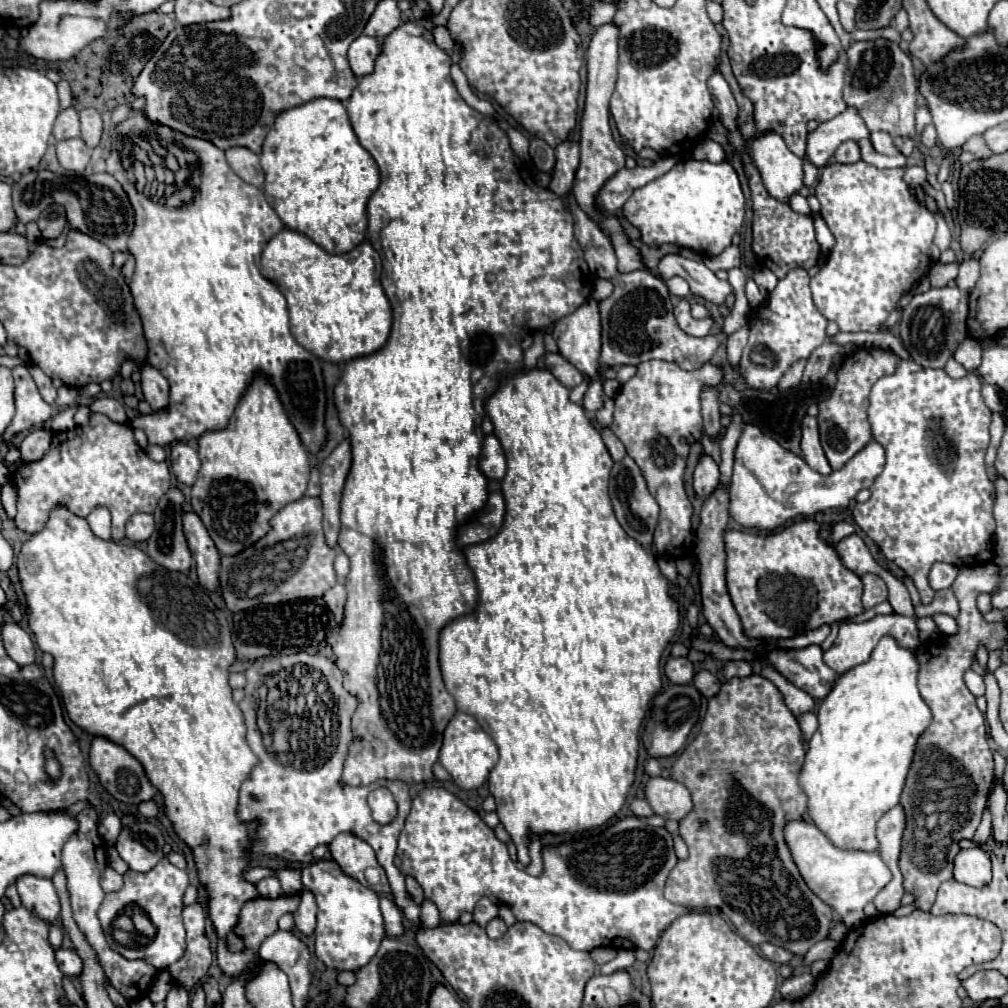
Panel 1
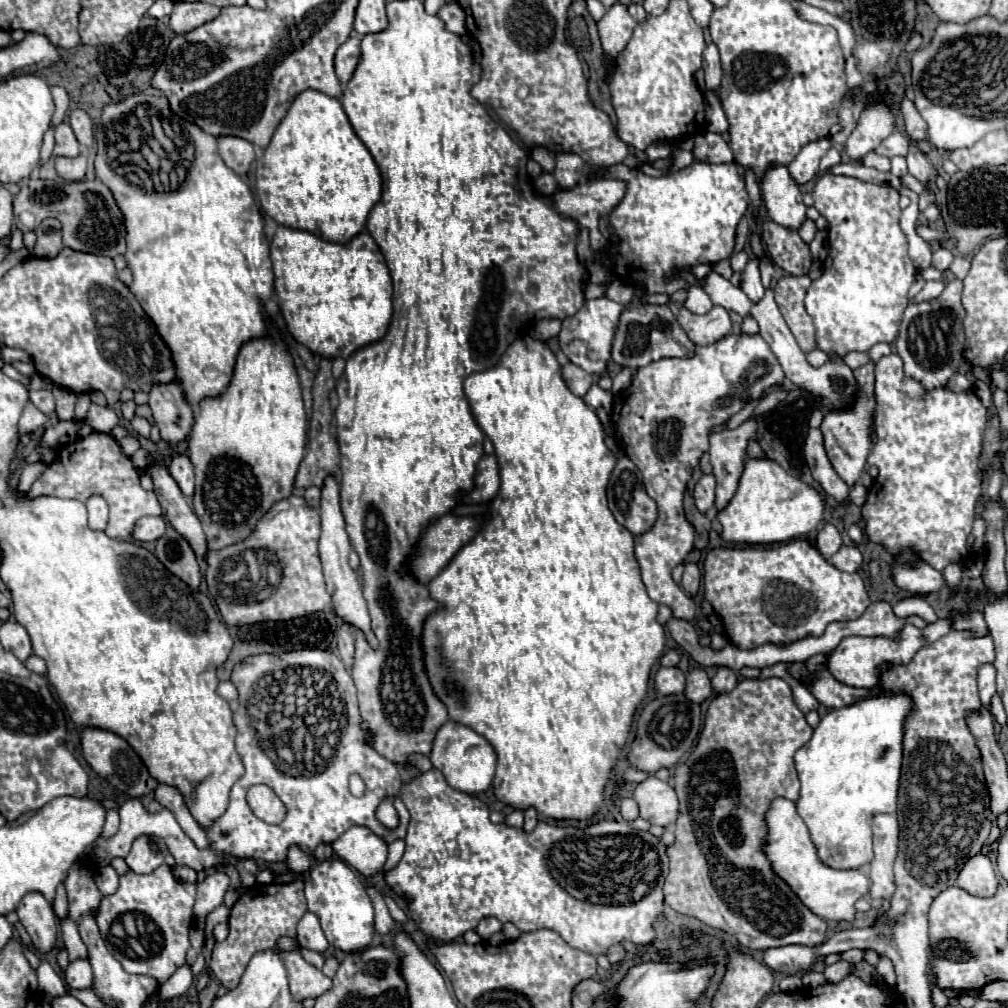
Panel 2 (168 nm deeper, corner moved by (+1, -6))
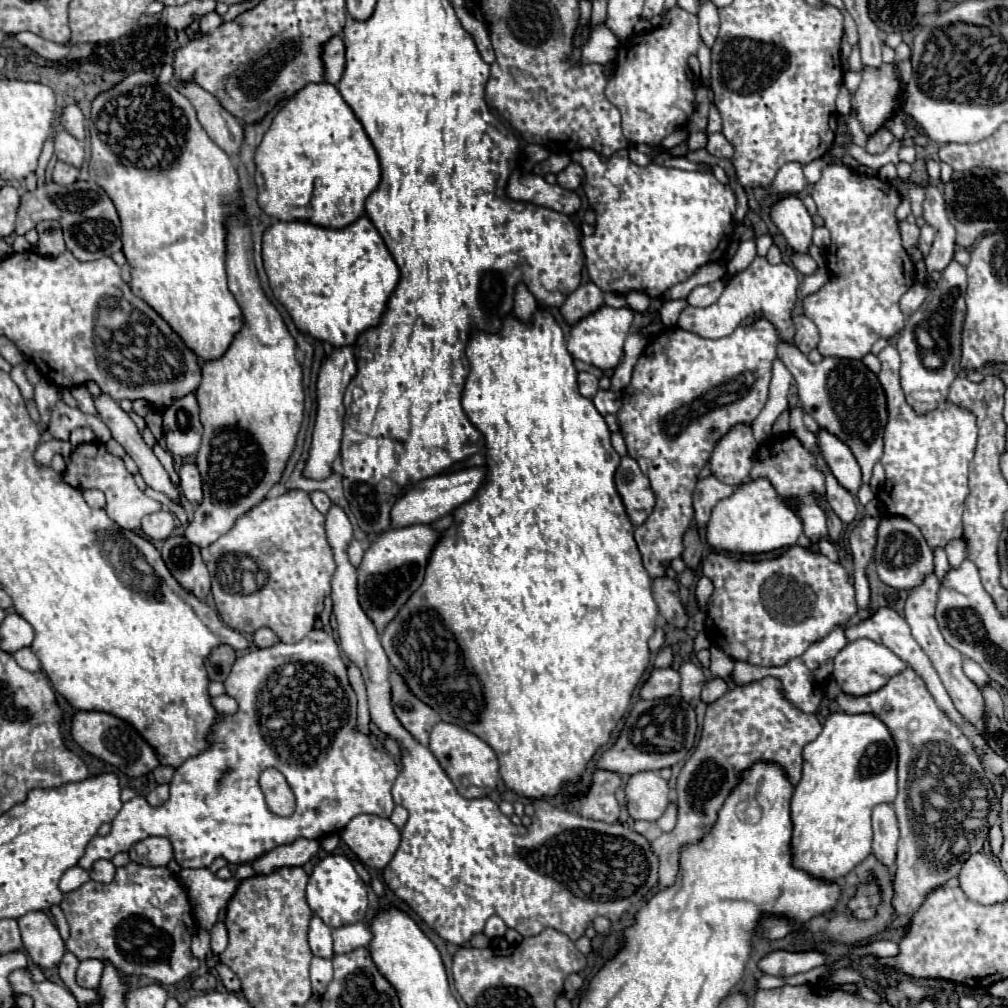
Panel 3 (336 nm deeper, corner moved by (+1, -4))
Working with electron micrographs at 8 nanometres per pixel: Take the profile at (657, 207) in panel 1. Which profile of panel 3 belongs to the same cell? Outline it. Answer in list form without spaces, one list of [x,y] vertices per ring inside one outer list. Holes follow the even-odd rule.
[[[576,150],[572,154],[572,160],[578,162],[584,172],[586,172],[586,182],[584,182],[584,194],[588,198],[588,204],[594,208],[598,208],[598,220],[596,220],[596,226],[594,226],[594,234],[592,236],[584,236],[580,240],[582,244],[582,250],[584,250],[584,256],[586,256],[586,268],[588,268],[588,276],[590,280],[602,290],[602,292],[612,292],[612,294],[628,294],[632,290],[638,290],[638,292],[644,292],[646,296],[650,298],[660,298],[666,290],[670,290],[672,286],[676,286],[678,282],[684,282],[686,278],[690,278],[700,266],[708,264],[708,262],[714,262],[714,260],[720,260],[724,258],[724,252],[728,248],[728,242],[730,242],[730,236],[734,232],[734,210],[736,210],[736,196],[734,192],[730,190],[730,186],[724,186],[720,184],[714,174],[706,174],[706,172],[686,172],[686,170],[678,170],[678,168],[668,168],[668,166],[662,166],[662,164],[648,164],[648,166],[638,166],[634,164],[630,158],[628,158],[628,150],[618,150],[616,154],[612,154],[610,160],[600,160],[600,156],[594,152],[594,150]]]

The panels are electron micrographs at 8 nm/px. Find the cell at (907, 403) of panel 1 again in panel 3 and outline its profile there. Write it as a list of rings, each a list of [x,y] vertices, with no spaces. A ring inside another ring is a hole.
[[[886,346],[878,354],[878,358],[882,362],[882,372],[878,374],[878,378],[888,398],[888,424],[884,430],[884,456],[880,460],[886,470],[886,484],[876,498],[888,514],[898,514],[912,520],[922,530],[930,548],[946,546],[950,540],[962,538],[962,512],[964,512],[964,498],[968,494],[968,464],[974,458],[976,436],[978,436],[976,418],[972,412],[958,408],[952,402],[944,402],[934,412],[918,416],[912,410],[912,406],[906,402],[900,386],[898,350],[894,346]]]

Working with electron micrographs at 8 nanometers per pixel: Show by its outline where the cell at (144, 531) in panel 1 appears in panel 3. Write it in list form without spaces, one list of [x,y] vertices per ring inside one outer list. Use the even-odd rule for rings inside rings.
[[[168,510],[150,514],[142,520],[142,530],[154,540],[166,540],[174,530],[174,514]]]

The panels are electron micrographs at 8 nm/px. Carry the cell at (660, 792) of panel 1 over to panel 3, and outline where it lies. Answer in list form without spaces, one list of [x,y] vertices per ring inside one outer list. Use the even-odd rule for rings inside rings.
[[[640,772],[632,774],[626,782],[626,802],[628,814],[634,820],[658,820],[668,802],[670,802],[670,788],[668,782],[660,778],[656,772]]]

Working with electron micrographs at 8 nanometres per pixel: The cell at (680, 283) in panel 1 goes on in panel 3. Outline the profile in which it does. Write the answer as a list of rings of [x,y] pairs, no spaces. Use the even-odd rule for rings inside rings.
[[[604,306],[604,308],[596,310],[594,314],[582,318],[578,324],[574,324],[574,328],[570,330],[570,336],[568,336],[568,352],[576,360],[598,366],[602,370],[616,368],[624,356],[622,346],[624,346],[628,332],[630,332],[632,318],[634,318],[634,310],[630,310],[630,308],[618,308],[616,310],[616,308]]]

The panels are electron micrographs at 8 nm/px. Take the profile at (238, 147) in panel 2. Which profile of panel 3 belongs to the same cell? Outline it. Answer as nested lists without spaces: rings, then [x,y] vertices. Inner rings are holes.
[[[180,82],[178,90],[192,102],[198,122],[208,132],[208,136],[226,152],[234,154],[240,150],[244,140],[244,128],[242,124],[220,106],[218,98],[200,88],[196,82]]]

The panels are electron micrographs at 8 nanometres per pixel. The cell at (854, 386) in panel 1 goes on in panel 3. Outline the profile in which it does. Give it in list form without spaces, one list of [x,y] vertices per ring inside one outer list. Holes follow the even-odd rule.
[[[826,430],[818,432],[818,448],[828,470],[840,482],[840,486],[856,494],[862,484],[862,476],[860,476],[860,466],[852,456],[850,448]]]

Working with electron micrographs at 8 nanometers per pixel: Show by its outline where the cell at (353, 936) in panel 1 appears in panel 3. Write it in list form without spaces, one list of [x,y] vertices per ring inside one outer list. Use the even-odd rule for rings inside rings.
[[[328,854],[312,872],[308,882],[308,904],[330,928],[356,924],[368,914],[368,886],[356,874],[352,862],[342,854]]]

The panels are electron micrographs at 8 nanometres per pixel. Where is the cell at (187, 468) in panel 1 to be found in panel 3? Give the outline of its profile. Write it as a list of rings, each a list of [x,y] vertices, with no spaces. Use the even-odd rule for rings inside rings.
[[[184,462],[178,474],[180,474],[182,494],[186,496],[186,500],[192,504],[200,504],[202,502],[202,480],[200,480],[198,466],[194,462]]]

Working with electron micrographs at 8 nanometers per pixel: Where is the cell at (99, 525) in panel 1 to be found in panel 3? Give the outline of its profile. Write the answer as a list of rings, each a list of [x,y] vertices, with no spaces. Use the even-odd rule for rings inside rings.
[[[84,490],[84,500],[88,502],[88,506],[92,508],[104,508],[106,506],[106,500],[104,500],[104,494],[100,490]]]

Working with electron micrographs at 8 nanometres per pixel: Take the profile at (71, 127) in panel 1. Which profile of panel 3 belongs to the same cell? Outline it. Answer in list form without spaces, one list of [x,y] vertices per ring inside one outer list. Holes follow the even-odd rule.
[[[62,130],[56,140],[54,140],[54,154],[58,156],[60,162],[66,162],[70,166],[80,168],[84,162],[84,146],[78,142],[72,134]]]

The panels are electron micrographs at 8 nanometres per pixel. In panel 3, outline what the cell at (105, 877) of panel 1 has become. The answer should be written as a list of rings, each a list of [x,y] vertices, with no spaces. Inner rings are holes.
[[[96,860],[88,872],[90,872],[90,878],[96,882],[112,882],[116,868],[110,860]]]

